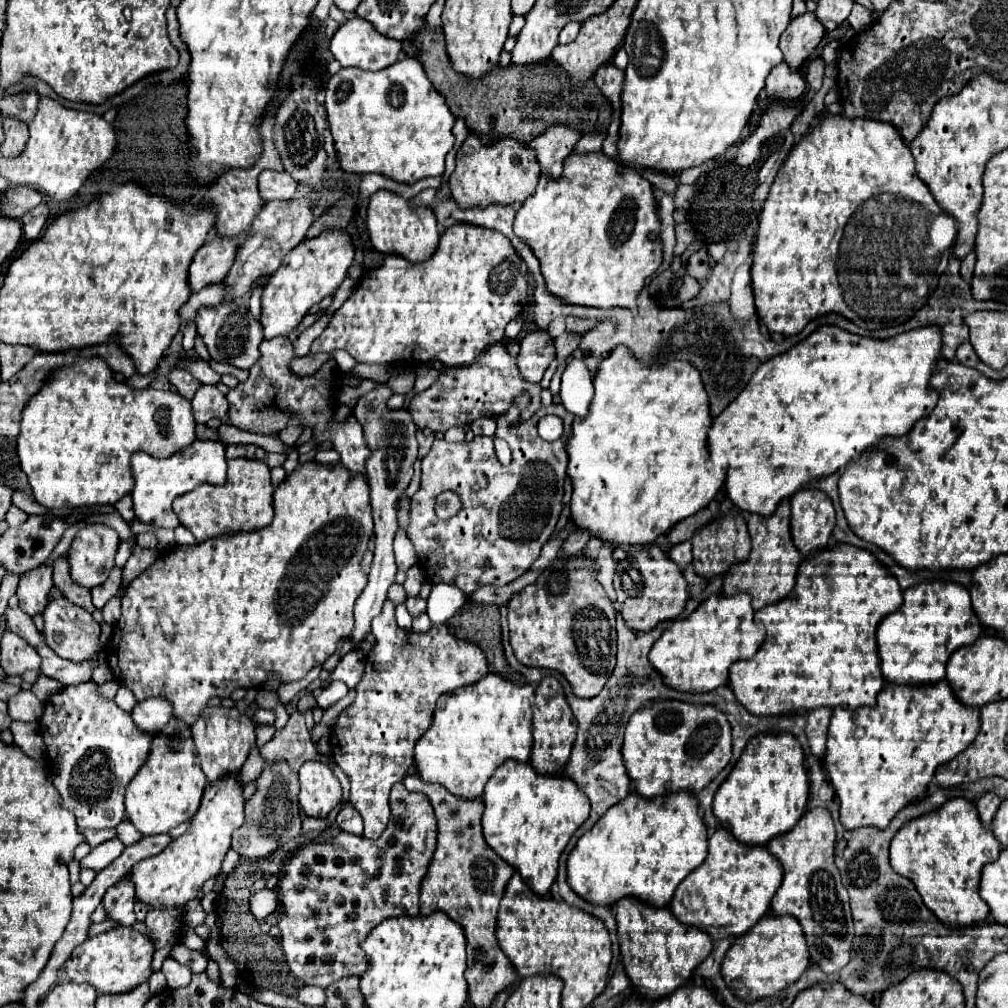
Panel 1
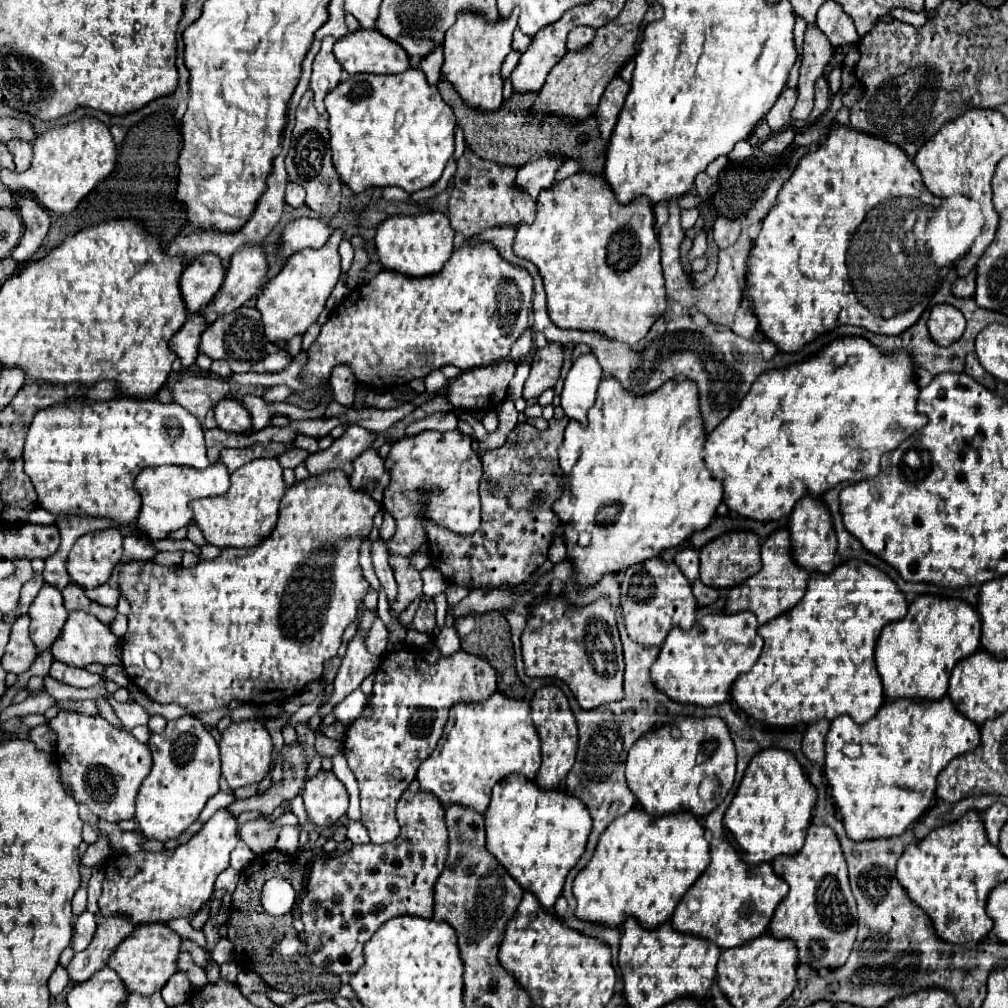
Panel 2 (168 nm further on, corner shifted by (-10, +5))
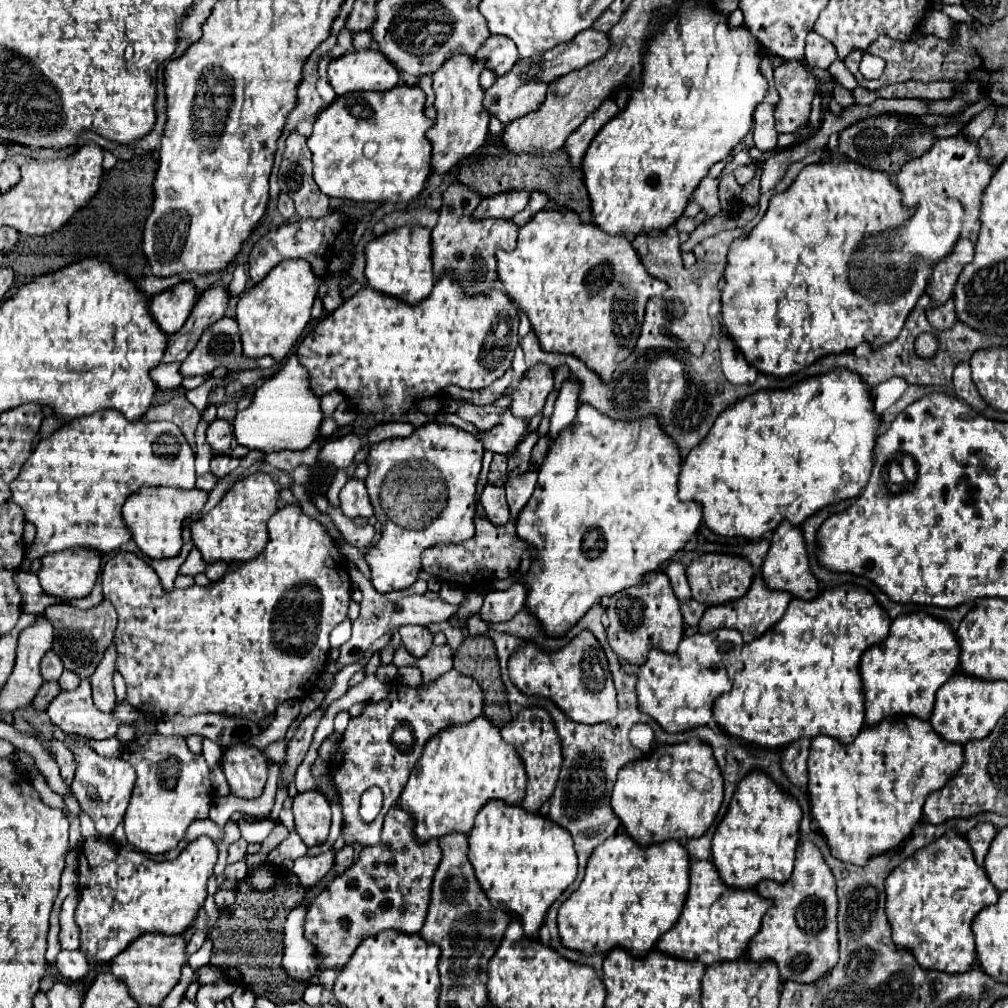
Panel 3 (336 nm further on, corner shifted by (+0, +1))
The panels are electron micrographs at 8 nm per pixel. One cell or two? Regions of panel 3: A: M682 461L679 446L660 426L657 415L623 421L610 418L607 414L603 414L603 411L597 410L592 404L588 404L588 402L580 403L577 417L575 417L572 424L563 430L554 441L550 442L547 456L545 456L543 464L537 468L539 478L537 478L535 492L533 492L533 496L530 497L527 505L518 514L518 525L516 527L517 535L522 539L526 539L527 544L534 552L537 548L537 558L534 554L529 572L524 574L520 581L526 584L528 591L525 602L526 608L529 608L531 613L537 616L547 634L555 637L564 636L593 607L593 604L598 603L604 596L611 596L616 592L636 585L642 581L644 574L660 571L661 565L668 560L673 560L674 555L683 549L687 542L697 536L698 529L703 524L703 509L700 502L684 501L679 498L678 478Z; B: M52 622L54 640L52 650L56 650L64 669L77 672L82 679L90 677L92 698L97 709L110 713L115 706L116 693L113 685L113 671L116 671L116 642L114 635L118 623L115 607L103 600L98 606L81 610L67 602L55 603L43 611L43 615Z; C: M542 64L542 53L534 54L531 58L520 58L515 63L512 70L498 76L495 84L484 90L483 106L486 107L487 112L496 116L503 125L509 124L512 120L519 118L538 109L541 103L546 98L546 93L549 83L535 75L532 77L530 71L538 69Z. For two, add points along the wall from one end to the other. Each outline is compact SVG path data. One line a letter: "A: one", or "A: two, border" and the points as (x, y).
A: one
B: two, border (113, 641), (104, 649), (102, 658), (90, 677)
C: one

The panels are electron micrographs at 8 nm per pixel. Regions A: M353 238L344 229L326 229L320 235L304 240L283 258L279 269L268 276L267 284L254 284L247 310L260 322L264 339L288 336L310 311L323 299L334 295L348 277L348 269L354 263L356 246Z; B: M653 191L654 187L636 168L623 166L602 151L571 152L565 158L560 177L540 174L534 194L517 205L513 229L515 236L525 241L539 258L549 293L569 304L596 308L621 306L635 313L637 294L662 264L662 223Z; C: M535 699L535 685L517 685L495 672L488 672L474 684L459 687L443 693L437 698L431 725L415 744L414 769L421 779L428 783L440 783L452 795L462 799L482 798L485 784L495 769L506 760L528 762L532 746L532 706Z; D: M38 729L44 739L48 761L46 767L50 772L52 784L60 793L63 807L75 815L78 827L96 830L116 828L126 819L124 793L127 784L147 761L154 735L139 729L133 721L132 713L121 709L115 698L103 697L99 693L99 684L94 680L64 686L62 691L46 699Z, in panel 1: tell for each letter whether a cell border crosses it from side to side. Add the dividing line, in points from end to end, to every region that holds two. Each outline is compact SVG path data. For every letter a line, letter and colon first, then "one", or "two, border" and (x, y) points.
A: two, border (264, 287), (260, 297), (260, 321)
B: one
C: one
D: one

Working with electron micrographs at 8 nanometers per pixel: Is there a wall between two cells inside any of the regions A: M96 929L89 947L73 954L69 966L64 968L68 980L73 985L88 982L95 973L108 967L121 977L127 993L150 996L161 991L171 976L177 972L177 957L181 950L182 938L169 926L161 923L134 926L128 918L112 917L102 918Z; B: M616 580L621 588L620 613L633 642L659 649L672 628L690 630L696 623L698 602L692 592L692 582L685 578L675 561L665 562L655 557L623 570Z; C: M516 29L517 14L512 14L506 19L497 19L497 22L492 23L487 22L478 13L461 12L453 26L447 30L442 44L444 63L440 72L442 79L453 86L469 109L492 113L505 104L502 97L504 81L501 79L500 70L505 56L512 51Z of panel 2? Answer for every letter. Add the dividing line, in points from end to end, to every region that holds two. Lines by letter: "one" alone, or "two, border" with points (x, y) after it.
A: two, border (135, 926), (112, 951), (107, 960), (108, 966)
B: one
C: one

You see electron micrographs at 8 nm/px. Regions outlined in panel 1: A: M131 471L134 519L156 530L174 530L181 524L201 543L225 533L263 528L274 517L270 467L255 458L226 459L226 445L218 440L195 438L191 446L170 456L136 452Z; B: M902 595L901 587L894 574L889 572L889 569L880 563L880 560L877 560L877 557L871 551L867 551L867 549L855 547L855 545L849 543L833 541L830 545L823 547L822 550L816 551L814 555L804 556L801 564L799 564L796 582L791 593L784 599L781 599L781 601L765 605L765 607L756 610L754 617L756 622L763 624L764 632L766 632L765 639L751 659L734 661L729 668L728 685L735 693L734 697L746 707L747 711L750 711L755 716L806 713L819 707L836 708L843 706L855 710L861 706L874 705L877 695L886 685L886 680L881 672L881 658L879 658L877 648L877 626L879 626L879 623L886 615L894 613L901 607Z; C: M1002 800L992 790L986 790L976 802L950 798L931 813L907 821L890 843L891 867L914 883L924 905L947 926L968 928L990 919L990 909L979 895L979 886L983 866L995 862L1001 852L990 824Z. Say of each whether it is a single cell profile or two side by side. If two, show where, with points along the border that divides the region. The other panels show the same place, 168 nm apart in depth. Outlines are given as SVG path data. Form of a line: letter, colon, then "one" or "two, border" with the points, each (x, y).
A: two, border (228, 460), (223, 484), (211, 485), (203, 482), (173, 501), (171, 510), (180, 523)
B: one
C: two, border (976, 802), (977, 816), (982, 824), (989, 828)

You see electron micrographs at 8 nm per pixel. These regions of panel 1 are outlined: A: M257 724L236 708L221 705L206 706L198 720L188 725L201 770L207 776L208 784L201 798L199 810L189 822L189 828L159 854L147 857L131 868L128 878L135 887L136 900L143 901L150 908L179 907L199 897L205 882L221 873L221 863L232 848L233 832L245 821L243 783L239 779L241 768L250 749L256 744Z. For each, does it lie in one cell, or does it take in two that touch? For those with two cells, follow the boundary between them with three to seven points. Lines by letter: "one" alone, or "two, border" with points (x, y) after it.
A: two, border (238, 774), (230, 772), (214, 781), (208, 782)

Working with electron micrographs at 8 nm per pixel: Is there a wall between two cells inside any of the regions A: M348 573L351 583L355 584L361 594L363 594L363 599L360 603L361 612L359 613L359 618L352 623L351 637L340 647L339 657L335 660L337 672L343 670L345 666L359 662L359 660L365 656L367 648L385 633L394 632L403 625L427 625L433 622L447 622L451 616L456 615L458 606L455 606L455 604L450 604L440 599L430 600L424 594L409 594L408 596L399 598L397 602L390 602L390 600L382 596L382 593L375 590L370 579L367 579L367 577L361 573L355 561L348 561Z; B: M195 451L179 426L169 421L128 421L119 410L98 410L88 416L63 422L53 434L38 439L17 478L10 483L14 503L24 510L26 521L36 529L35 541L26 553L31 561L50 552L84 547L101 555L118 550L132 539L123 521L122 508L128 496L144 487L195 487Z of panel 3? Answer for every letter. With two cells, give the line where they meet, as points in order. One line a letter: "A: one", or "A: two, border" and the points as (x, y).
A: one
B: one

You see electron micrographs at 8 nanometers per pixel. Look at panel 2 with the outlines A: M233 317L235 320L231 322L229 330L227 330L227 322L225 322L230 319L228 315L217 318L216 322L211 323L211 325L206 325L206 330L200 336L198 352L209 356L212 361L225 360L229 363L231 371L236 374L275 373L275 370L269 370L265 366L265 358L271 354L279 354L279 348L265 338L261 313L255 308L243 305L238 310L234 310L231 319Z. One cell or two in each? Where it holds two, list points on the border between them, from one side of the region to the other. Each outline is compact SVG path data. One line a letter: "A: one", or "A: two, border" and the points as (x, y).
A: one

